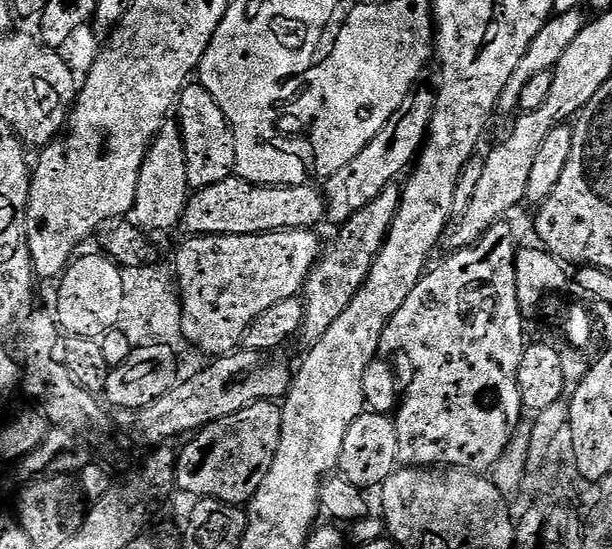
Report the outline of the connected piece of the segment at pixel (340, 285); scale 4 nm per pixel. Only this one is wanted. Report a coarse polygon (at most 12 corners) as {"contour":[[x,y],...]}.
{"contour":[[386,185],[339,227],[304,289],[304,330],[333,324],[365,284],[395,220]]}

